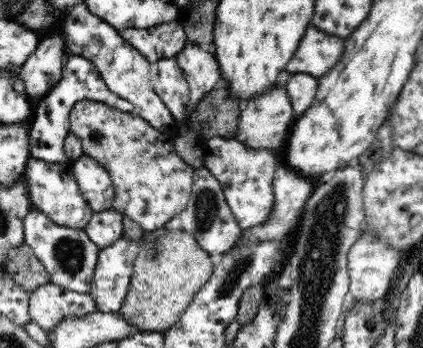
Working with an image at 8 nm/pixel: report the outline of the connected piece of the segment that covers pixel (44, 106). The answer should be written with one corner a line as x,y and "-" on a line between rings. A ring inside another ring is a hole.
70,54
66,65
64,65
64,70
62,70
62,80
54,88
51,88
46,96
37,100
34,113
27,123
30,157
48,163
62,163
67,160
64,142
70,132
70,110
80,100
100,102
122,112
132,113
134,110
134,105
128,102
128,99
124,99
108,89
94,63
82,56

